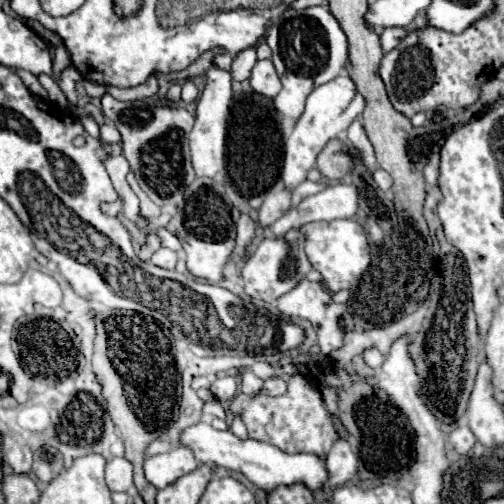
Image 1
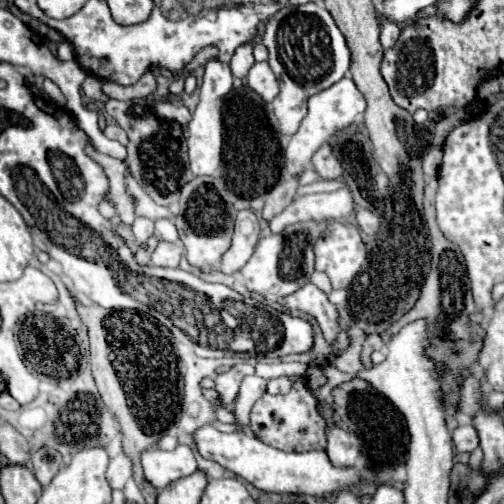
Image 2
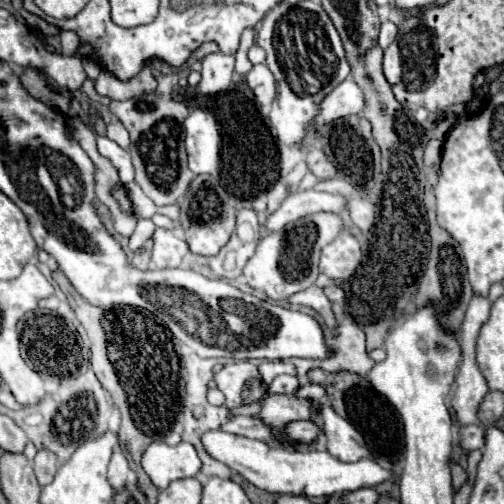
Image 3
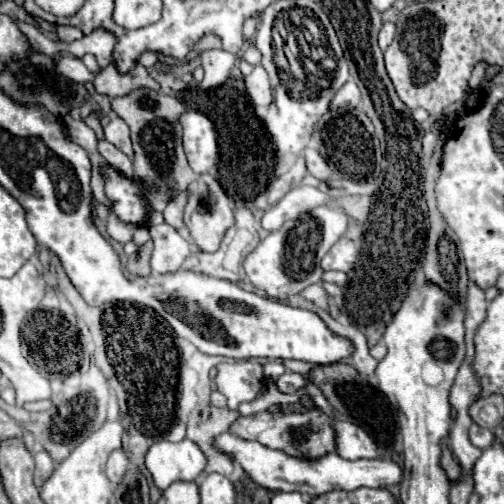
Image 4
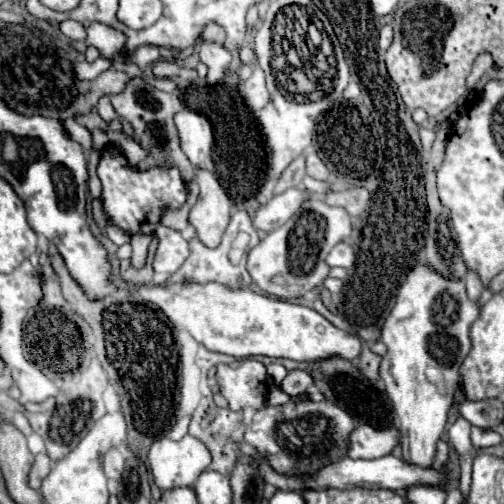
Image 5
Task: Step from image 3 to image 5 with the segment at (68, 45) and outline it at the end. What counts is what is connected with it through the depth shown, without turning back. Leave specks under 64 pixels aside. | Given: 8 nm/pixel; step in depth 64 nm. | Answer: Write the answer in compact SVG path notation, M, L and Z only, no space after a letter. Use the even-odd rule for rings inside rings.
M74 20L60 22L60 32L66 38L72 38L72 40L84 40L86 38L86 28L80 22L74 22Z

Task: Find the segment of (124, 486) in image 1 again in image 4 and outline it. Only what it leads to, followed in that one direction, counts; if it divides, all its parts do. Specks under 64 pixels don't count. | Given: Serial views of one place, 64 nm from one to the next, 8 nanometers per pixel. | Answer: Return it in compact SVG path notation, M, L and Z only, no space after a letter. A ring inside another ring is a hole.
M114 450L108 458L108 468L106 468L106 474L110 478L112 484L120 484L120 480L124 478L124 472L128 468L128 458L122 450Z

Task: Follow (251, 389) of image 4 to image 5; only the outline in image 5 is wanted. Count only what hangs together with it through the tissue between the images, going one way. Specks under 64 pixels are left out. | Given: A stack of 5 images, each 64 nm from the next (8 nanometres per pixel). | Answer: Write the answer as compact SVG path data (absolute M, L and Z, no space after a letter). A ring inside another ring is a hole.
M246 358L232 372L222 372L222 364L218 364L216 374L220 394L228 400L232 410L242 410L246 406L262 408L266 394L266 366L254 358Z

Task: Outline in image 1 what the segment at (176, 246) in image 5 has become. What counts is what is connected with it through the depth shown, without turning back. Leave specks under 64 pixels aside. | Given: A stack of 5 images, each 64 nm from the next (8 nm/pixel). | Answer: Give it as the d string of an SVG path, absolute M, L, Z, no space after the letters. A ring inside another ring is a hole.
M160 248L158 252L154 252L154 256L150 258L152 264L160 266L160 268L166 268L166 270L174 270L176 262L178 262L178 254L168 250L168 248Z

